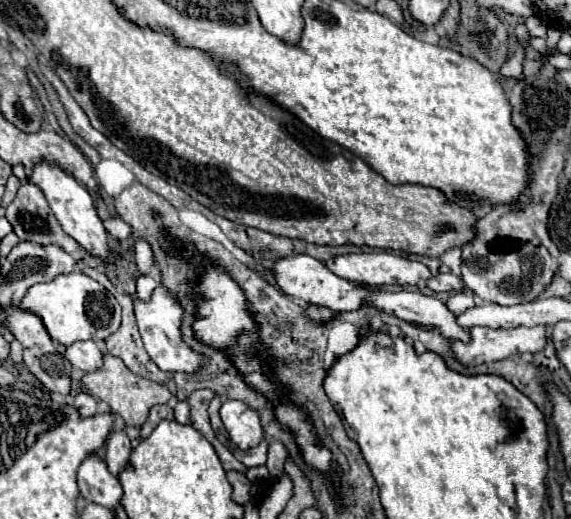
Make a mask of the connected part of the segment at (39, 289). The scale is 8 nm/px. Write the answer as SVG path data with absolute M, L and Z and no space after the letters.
M81 271L57 275L49 283L37 283L29 287L17 307L21 311L37 315L43 321L49 337L65 347L73 345L75 341L103 341L121 325L121 305L117 303L117 299L103 285L83 275Z

